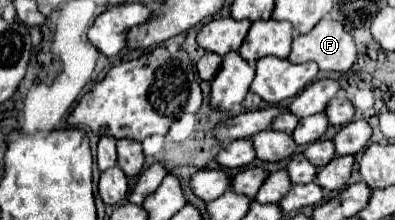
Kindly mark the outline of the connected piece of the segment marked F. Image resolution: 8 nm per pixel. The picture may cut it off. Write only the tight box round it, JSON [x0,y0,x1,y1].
[288,18,356,72]

